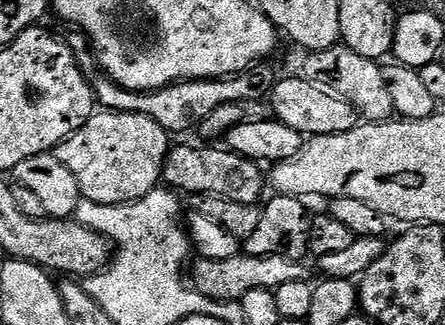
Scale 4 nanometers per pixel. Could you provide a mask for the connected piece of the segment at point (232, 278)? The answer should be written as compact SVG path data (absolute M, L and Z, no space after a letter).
M242 251L238 255L234 255L234 259L206 259L200 257L196 259L196 262L194 261L190 265L190 284L192 288L215 301L239 303L250 291L258 291L259 289L274 291L278 287L282 287L282 283L312 281L314 277L311 271L307 269L307 264L293 261L291 256L285 255L283 252L275 253L269 257L259 257Z

